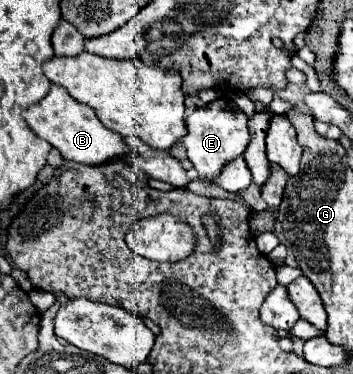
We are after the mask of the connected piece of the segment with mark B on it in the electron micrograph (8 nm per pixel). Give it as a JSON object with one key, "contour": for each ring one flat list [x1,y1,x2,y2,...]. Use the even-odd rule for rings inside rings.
{"contour":[[52,84,50,92,38,102,32,104,24,112,24,120,32,128,34,134,50,142,54,148,60,150,64,160,88,164,88,166,100,166,106,164,108,160,120,160,132,156,132,150,126,146,124,138,120,138,116,132,108,130,96,116,96,112,86,106,76,102,66,88]]}

